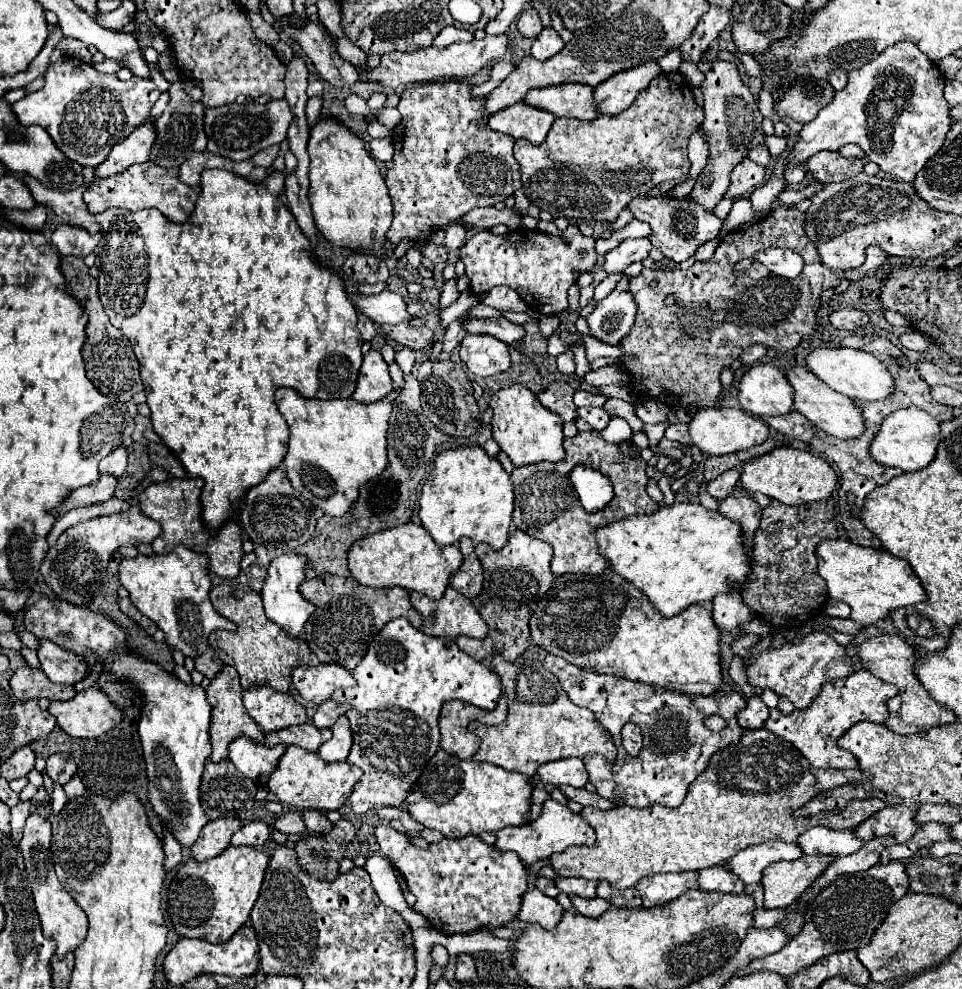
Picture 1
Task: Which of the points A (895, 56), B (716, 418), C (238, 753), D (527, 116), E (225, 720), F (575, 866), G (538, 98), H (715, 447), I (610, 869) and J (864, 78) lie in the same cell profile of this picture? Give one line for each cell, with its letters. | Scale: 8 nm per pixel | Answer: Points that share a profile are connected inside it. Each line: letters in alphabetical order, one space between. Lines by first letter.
A J
B H
C
D
E
F I
G

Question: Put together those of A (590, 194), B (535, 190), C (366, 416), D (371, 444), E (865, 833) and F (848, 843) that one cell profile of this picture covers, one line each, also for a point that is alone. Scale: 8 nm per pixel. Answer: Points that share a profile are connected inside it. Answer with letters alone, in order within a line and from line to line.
A B
C D
E
F

